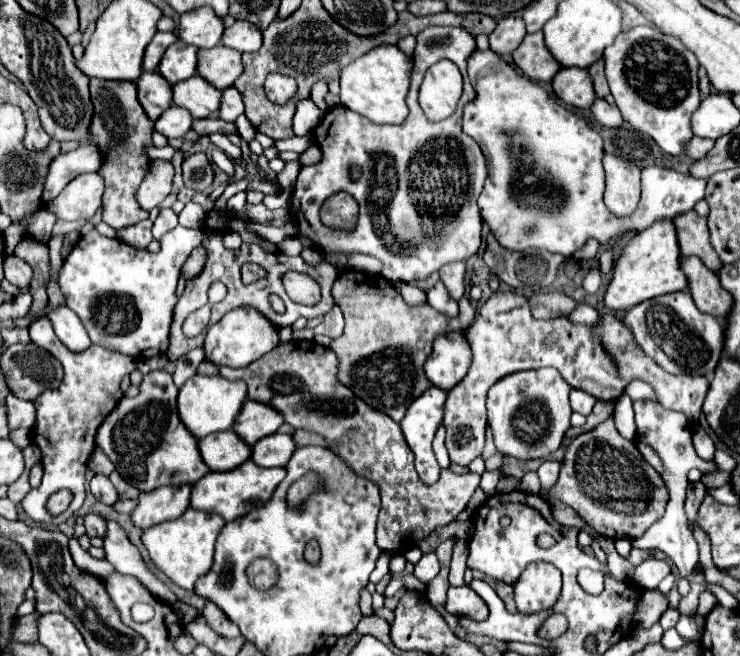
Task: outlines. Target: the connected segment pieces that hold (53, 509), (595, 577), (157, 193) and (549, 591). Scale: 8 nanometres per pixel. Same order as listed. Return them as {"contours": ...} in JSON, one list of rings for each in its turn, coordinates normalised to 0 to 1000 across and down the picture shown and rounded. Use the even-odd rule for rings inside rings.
{"contours":[[[[93,747],[72,750],[72,756],[66,756],[66,762],[64,762],[64,780],[69,787],[80,787],[93,774],[93,768],[96,768],[96,750]]],[[[796,866],[782,869],[782,890],[796,905],[812,905],[815,902],[815,878],[812,878],[812,872],[804,872],[804,869],[796,869]]],[[[207,244],[204,265],[191,277],[191,284],[185,290],[185,308],[191,311],[191,317],[204,320],[204,317],[215,314],[231,293],[231,274],[234,274],[231,247]]],[[[720,857],[696,890],[696,921],[704,936],[747,927],[758,902],[758,872],[739,857]]]]}

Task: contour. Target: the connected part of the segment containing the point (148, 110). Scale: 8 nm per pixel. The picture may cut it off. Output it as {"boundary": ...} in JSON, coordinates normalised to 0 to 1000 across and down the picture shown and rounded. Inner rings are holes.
{"boundary":[[[193,110],[185,122],[185,149],[201,183],[212,183],[231,162],[231,128],[215,110]]]}

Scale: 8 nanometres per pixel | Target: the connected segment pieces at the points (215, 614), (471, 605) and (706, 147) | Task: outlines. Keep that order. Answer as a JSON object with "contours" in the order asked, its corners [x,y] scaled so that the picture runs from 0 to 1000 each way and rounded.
{"contours":[[[[277,921],[274,939],[280,945],[280,954],[293,963],[301,973],[320,973],[323,970],[323,957],[318,951],[309,951],[309,945],[304,945],[304,939],[299,936],[299,930],[293,930],[291,921]]],[[[634,893],[607,896],[601,930],[612,939],[631,939],[636,945],[658,942],[658,921]]],[[[936,210],[934,213],[934,220],[931,220],[931,238],[936,241],[936,244],[947,244],[947,241],[953,241],[955,235],[958,235],[958,229],[964,226],[964,213],[950,213],[950,210]]]]}

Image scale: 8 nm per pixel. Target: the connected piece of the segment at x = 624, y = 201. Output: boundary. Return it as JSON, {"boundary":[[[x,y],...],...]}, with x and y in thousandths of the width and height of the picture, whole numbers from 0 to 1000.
{"boundary":[[[818,235],[818,314],[836,332],[853,329],[864,308],[866,256],[828,235]]]}

